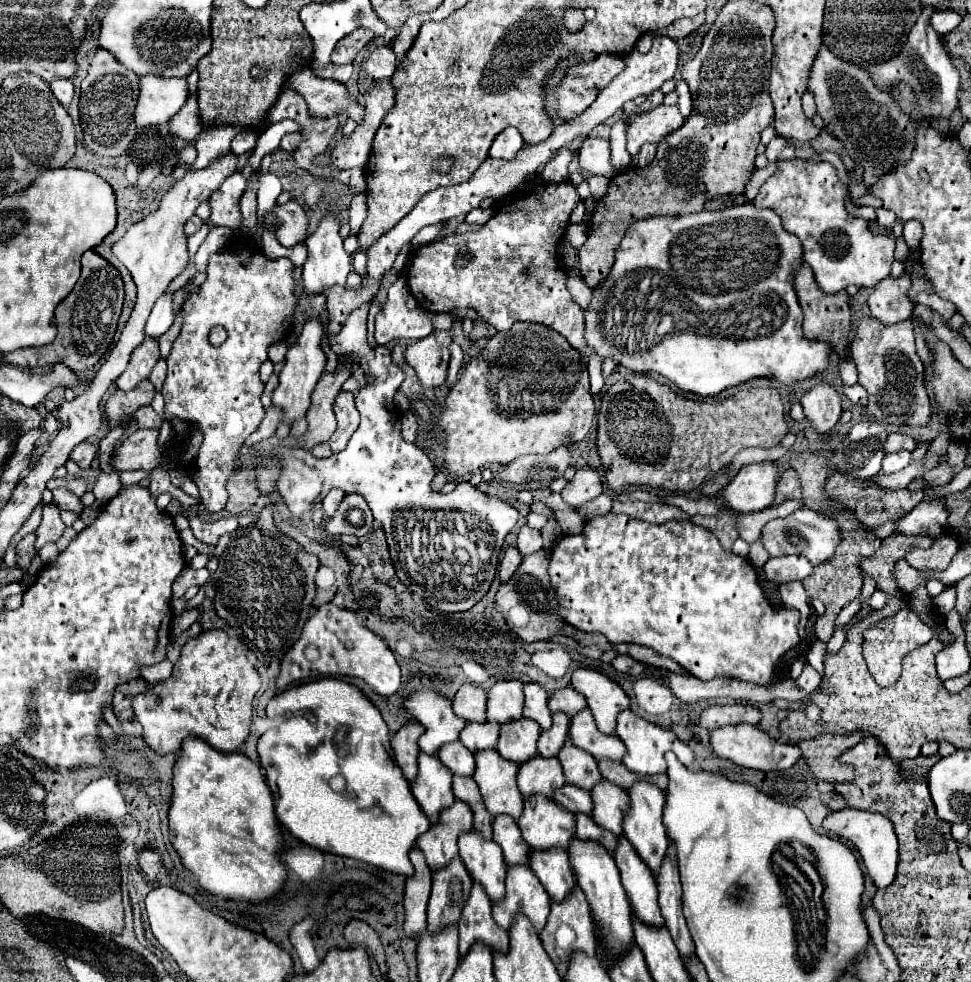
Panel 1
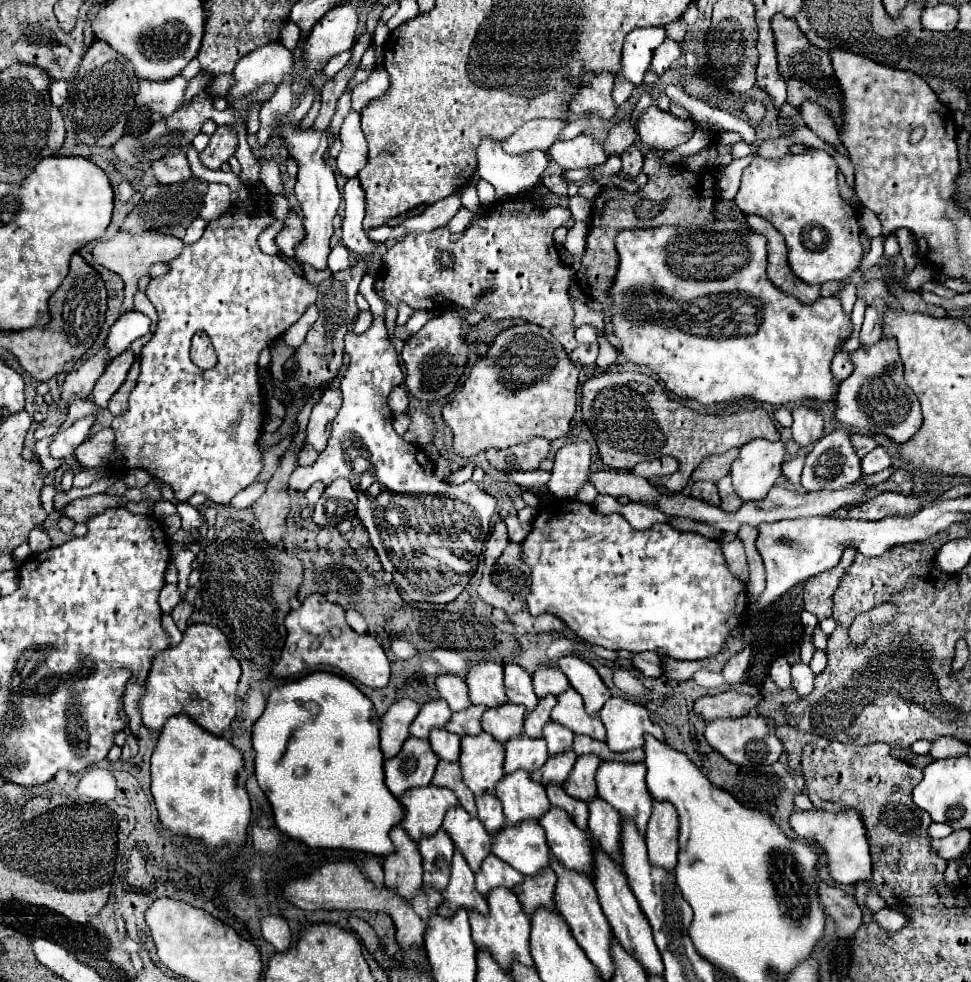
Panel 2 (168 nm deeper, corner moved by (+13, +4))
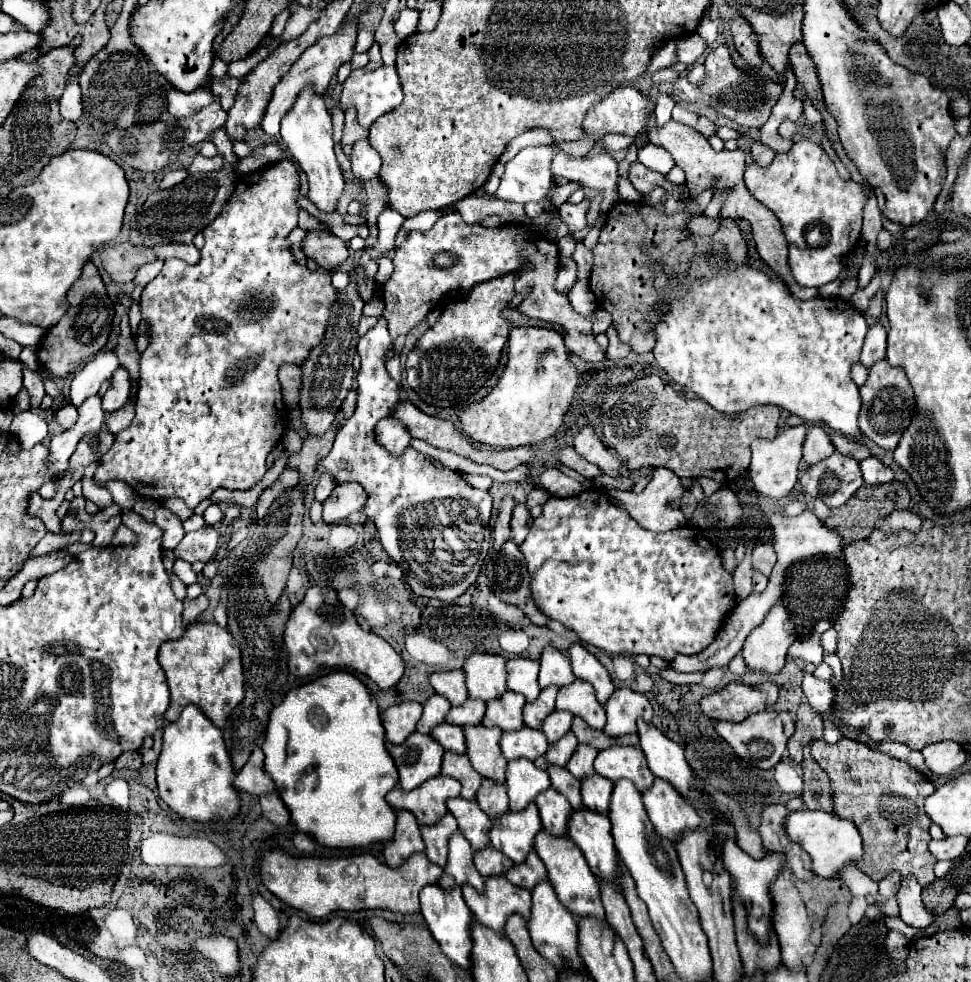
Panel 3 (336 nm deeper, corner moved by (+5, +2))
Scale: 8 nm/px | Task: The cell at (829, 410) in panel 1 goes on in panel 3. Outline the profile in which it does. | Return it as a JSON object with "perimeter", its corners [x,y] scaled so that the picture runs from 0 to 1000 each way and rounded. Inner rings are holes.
{"perimeter":[[[834,434],[830,438],[830,446],[826,452],[826,462],[828,462],[828,470],[832,475],[853,466],[859,460],[859,454],[853,446],[853,442],[844,436],[844,434]]]}

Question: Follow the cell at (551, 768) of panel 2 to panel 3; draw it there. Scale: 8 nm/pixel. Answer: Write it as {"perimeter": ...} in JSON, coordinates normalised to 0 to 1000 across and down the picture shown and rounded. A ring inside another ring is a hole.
{"perimeter":[[[587,745],[587,749],[583,749],[581,754],[577,754],[573,760],[566,760],[564,762],[564,766],[562,766],[564,778],[566,780],[579,780],[581,782],[587,776],[589,768],[593,766],[593,760],[595,760],[595,754]]]}

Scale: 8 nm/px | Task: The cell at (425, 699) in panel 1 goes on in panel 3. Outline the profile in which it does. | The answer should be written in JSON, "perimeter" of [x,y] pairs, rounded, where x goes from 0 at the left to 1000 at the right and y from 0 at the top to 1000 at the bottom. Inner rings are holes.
{"perimeter":[[[447,707],[447,709],[437,717],[437,727],[435,727],[433,735],[430,735],[430,743],[433,743],[435,747],[443,747],[443,743],[445,743],[447,739],[451,739],[451,737],[457,735],[457,731],[459,731],[459,727],[461,727],[463,721],[465,721],[465,717],[463,717],[457,709]]]}

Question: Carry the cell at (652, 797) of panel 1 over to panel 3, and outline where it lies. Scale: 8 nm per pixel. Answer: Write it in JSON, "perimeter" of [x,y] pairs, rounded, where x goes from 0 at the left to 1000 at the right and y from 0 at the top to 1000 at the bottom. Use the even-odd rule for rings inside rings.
{"perimeter":[[[630,760],[622,766],[616,766],[612,782],[618,790],[626,792],[632,798],[641,792],[653,796],[659,809],[665,807],[674,796],[674,790],[663,774],[663,768],[659,766],[659,762],[651,760]]]}

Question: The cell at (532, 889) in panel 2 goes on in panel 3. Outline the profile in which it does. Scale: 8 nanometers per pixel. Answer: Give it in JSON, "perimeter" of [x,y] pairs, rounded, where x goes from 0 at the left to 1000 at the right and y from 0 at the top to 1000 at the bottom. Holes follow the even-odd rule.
{"perimeter":[[[550,868],[548,872],[544,872],[544,876],[540,880],[529,882],[521,894],[531,902],[540,902],[542,906],[548,906],[554,898],[564,896],[564,886],[562,886],[560,878]]]}

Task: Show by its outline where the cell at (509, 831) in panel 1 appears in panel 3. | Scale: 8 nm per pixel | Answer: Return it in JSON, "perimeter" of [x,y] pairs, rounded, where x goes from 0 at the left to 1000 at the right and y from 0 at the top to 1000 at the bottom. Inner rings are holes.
{"perimeter":[[[496,794],[496,800],[490,809],[492,821],[507,833],[515,833],[523,827],[523,811],[519,798],[507,798],[505,794]]]}

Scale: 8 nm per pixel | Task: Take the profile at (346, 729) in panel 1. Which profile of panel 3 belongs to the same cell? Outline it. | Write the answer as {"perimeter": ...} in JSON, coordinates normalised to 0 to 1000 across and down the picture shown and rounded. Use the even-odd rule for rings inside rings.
{"perimeter":[[[340,684],[336,688],[330,688],[317,697],[305,699],[301,701],[295,711],[286,717],[286,721],[282,719],[278,725],[278,733],[276,733],[276,743],[274,743],[274,756],[270,760],[272,768],[274,768],[274,776],[272,776],[272,784],[278,788],[278,792],[284,796],[284,804],[288,807],[290,817],[295,819],[295,823],[299,825],[301,831],[301,839],[313,847],[319,849],[327,859],[338,862],[338,864],[369,864],[369,862],[381,862],[381,859],[398,859],[404,857],[406,853],[406,841],[408,841],[408,825],[398,817],[398,809],[410,798],[410,786],[406,780],[404,770],[398,764],[398,749],[395,749],[395,739],[393,739],[393,731],[391,731],[391,723],[389,723],[389,715],[385,711],[385,707],[360,684]]]}

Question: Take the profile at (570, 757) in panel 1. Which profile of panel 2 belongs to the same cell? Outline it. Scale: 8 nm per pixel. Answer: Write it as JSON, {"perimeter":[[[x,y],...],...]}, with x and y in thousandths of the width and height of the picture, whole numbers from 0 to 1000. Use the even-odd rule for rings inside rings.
{"perimeter":[[[564,735],[564,739],[560,739],[560,747],[558,747],[558,752],[564,758],[564,768],[566,770],[587,762],[589,760],[589,749],[591,747],[583,739],[577,739],[575,735]]]}

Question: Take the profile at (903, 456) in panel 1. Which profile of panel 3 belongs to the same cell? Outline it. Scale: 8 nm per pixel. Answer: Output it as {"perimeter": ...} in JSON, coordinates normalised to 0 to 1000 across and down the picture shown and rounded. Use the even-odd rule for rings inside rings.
{"perimeter":[[[896,464],[886,470],[886,479],[892,493],[912,493],[921,489],[921,479],[908,473],[902,464]]]}

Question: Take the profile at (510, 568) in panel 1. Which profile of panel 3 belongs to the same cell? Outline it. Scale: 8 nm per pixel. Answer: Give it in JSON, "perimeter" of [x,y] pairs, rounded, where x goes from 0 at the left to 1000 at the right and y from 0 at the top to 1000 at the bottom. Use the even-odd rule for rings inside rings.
{"perimeter":[[[521,505],[517,509],[515,523],[513,523],[513,530],[509,534],[509,560],[515,560],[517,554],[525,548],[525,525],[527,525],[527,517],[529,517],[529,509],[527,509],[527,505]]]}

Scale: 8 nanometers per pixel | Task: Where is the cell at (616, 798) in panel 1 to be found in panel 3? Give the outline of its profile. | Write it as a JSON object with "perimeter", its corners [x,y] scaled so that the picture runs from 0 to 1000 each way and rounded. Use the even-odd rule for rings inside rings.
{"perimeter":[[[597,758],[593,762],[593,770],[589,770],[589,774],[585,776],[585,786],[589,786],[589,790],[593,790],[595,794],[601,794],[606,790],[612,790],[612,774],[616,770],[614,762],[606,762],[604,758]]]}

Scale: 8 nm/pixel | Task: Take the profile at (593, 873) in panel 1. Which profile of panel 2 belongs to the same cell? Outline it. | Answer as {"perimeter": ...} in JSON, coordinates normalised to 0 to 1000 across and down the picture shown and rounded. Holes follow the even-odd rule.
{"perimeter":[[[566,821],[564,829],[554,837],[562,845],[562,855],[568,872],[587,886],[597,886],[610,892],[612,872],[606,847],[597,845],[581,825]]]}

